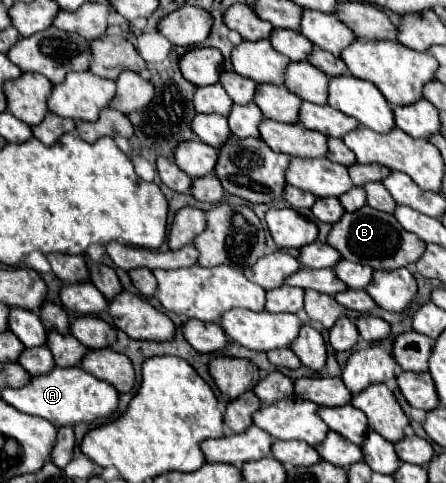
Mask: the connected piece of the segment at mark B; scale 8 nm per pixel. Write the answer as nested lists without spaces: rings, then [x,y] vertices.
[[[363,206],[361,210],[351,214],[347,212],[339,222],[335,222],[335,226],[327,236],[327,244],[333,246],[341,254],[341,258],[367,264],[373,270],[403,268],[407,264],[417,262],[425,250],[425,244],[415,234],[409,234],[407,230],[403,230],[393,214],[385,214],[369,206]]]

